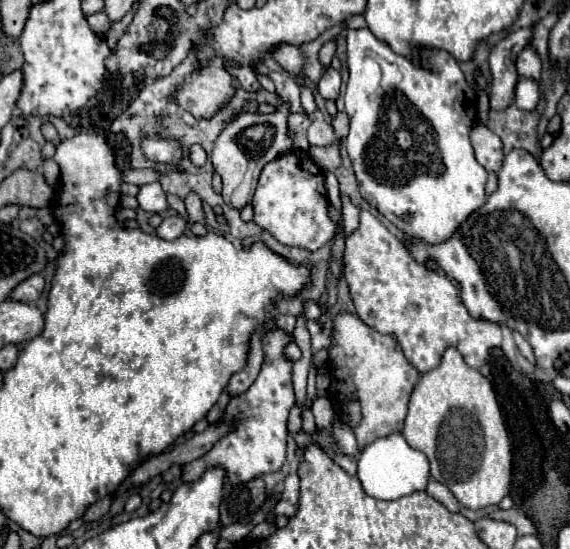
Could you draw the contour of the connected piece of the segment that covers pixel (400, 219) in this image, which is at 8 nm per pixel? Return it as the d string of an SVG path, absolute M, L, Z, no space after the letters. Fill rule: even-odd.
M369 28L347 32L347 68L349 80L345 88L345 112L349 114L349 134L345 138L345 148L351 158L361 196L405 234L427 244L439 244L447 240L459 228L459 224L487 200L487 170L475 160L469 140L469 132L477 124L475 90L465 80L457 60L445 50L423 50L421 68L417 68L407 58L395 54L385 42L375 40ZM375 54L397 62L399 72L403 74L403 82L399 84L397 94L383 92L367 76L367 56Z

